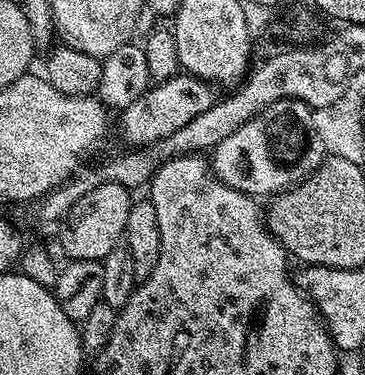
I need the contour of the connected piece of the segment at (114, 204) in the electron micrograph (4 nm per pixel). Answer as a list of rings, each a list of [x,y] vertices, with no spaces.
[[[103,184],[90,194],[78,198],[62,221],[64,229],[60,232],[60,248],[68,255],[69,261],[99,260],[103,261],[110,250],[121,243],[126,226],[126,214],[130,210],[134,196],[121,184]]]

